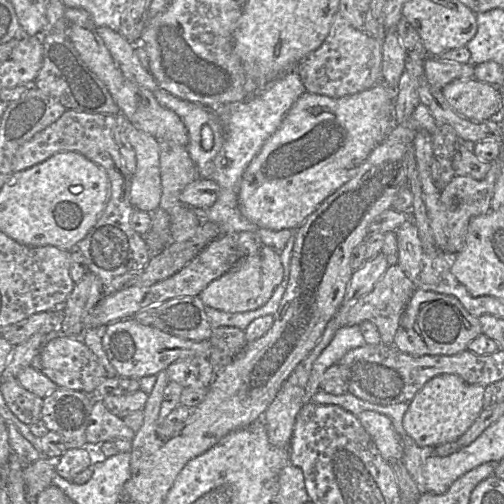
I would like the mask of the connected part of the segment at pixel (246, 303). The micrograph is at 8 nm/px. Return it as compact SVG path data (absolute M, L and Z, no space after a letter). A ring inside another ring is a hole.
M262 246L255 254L239 260L228 272L212 281L199 298L205 306L228 313L252 311L269 301L282 279L283 267L279 253Z

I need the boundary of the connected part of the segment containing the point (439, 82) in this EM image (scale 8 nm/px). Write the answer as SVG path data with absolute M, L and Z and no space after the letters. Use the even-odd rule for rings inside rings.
M429 55L424 60L424 72L431 85L442 89L453 80L474 77L474 64L443 61Z

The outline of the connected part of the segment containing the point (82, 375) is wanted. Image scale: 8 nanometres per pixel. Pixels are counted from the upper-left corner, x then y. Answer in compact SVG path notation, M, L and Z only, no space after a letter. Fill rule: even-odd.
M56 333L48 338L39 355L41 357L40 371L58 388L82 391L93 395L99 384L107 378L105 369L83 342L82 337L70 337Z

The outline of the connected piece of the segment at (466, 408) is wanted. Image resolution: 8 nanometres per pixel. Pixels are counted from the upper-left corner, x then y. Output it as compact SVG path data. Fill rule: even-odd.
M454 374L436 376L429 380L409 402L403 417L403 428L421 447L436 447L456 441L484 409L484 390L485 387L469 384Z

